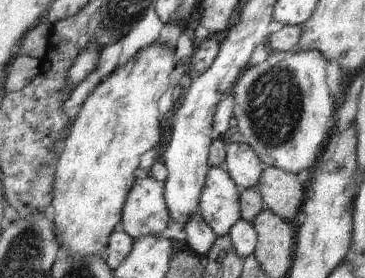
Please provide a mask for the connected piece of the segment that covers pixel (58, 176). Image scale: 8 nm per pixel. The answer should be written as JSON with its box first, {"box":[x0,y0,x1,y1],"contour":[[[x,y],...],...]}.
{"box":[51,41,177,257],"contour":[[[160,41],[144,47],[124,66],[103,78],[74,112],[75,121],[71,124],[57,162],[51,209],[57,238],[71,257],[106,257],[111,234],[115,232],[118,222],[123,221],[124,205],[136,184],[134,172],[140,168],[140,158],[162,140],[158,102],[170,88],[172,73],[177,65],[176,55],[174,47]]]}

